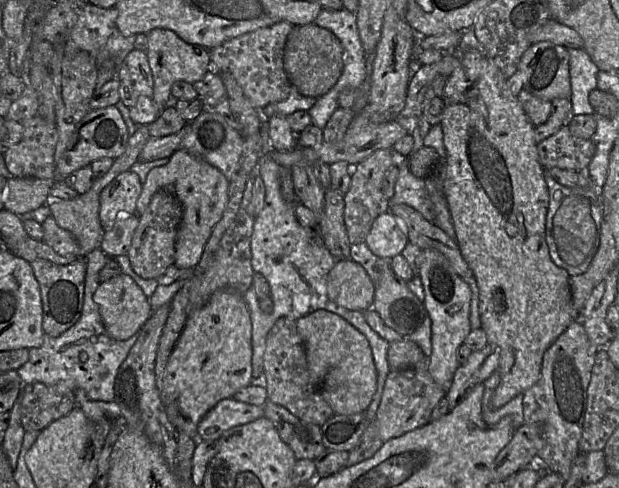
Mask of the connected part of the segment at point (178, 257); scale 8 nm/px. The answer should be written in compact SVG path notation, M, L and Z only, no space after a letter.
M184 149L175 151L166 165L149 171L145 183L142 184L136 214L141 215L146 210L152 196L158 190L168 189L174 193L183 208L175 242L174 265L179 269L195 268L199 263L205 244L227 205L228 185L229 181L219 169Z

